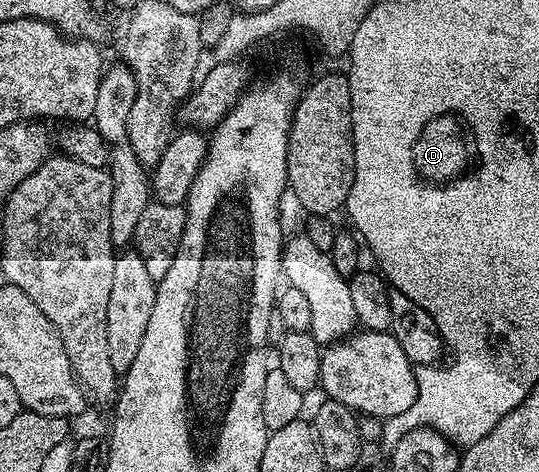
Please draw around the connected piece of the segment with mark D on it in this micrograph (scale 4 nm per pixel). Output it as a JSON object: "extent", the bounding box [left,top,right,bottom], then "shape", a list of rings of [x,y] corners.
{"extent":[394,108,482,188],"shape":[[[446,108],[446,112],[434,112],[434,116],[426,116],[422,124],[418,124],[418,136],[414,136],[414,144],[410,144],[410,172],[394,172],[394,180],[398,176],[414,176],[422,188],[454,188],[454,184],[462,184],[462,180],[470,180],[470,176],[478,176],[482,172],[482,148],[478,148],[478,132],[474,132],[474,124],[466,120],[466,112],[458,112],[458,108]]]}

